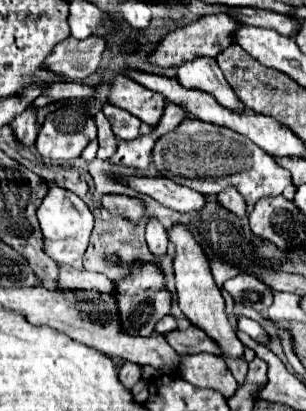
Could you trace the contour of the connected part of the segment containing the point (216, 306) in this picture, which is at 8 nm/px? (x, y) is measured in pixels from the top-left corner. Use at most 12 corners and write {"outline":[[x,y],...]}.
{"outline":[[180,222],[174,274],[180,310],[220,346],[244,360],[244,344],[224,312],[202,244]]}

